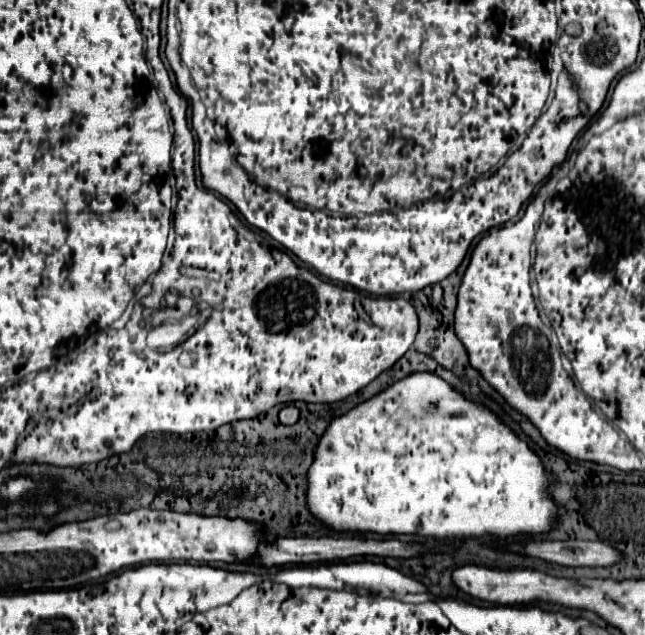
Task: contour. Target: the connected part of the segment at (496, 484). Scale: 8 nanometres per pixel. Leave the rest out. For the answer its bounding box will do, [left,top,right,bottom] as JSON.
[306,372,558,542]

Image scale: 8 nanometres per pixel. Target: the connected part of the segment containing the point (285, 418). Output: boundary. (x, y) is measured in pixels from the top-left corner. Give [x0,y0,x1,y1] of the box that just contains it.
[280,406,298,426]

